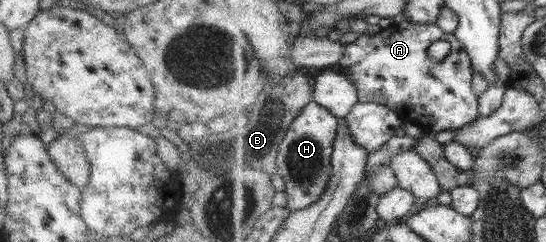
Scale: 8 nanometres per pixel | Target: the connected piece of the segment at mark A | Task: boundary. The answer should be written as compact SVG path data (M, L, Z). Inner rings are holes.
M406 19L386 22L378 33L361 35L356 41L346 44L344 58L336 69L352 75L359 92L359 102L385 104L404 122L418 126L423 133L434 136L442 131L457 131L481 118L479 96L473 87L475 71L472 69L472 56L455 33L444 31L437 23L414 23ZM438 40L450 41L452 45L452 52L440 62L428 56L430 45Z

